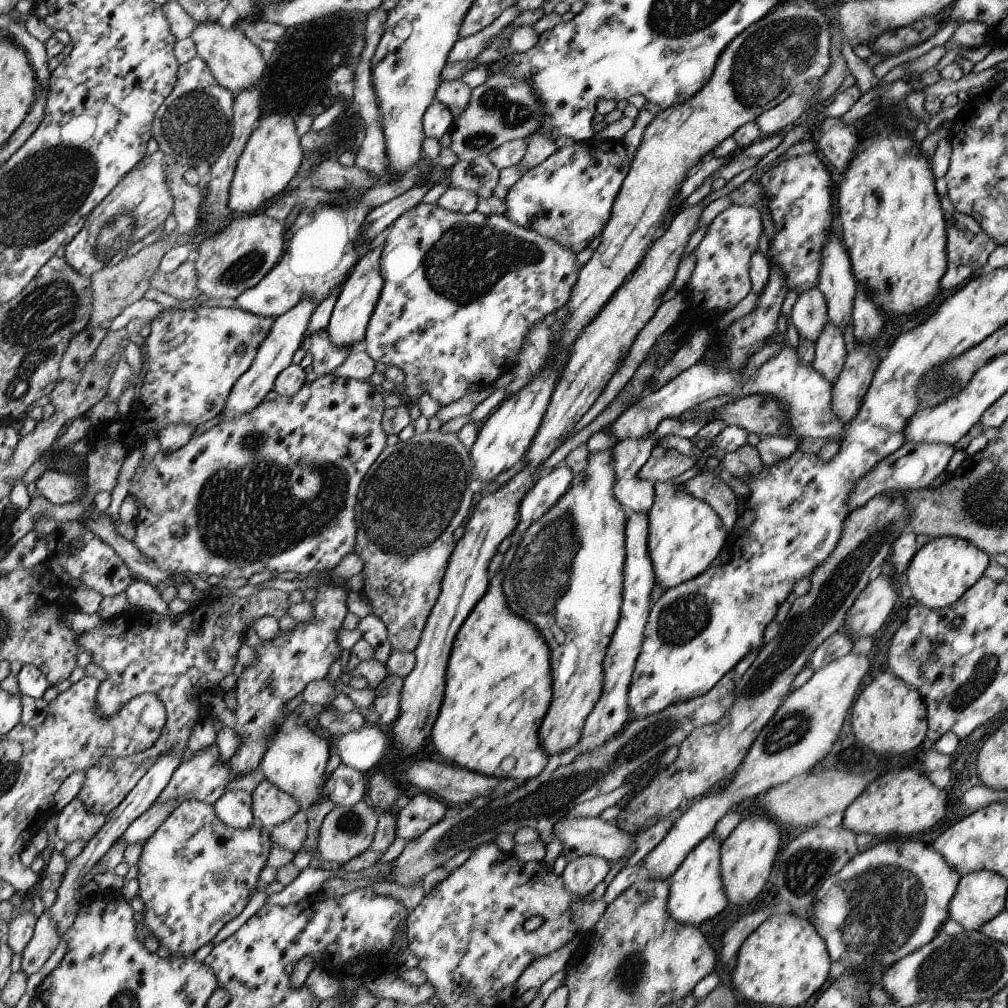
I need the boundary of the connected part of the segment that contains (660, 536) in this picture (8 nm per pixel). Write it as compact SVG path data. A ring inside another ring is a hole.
M671 481L655 483L655 497L653 501L654 504L651 506L648 514L647 547L653 566L655 585L660 584L667 591L700 576L705 570L708 570L712 560L727 546L728 532L723 527L720 517L711 509L711 506L707 502L698 500L684 492L684 486L682 485L675 485Z

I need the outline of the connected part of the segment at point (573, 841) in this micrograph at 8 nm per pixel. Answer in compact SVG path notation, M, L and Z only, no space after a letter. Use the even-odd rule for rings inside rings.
M601 817L564 819L554 823L553 832L564 844L563 852L567 862L582 855L594 855L605 858L612 864L618 860L629 859L636 850L634 837L628 831L617 827L614 823L602 820Z

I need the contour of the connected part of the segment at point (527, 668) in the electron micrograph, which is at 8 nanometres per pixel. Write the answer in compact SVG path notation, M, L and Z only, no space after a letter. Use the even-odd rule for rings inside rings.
M504 572L496 573L491 581L488 592L482 597L481 602L474 608L473 612L469 614L468 620L465 621L465 624L460 628L460 632L457 633L456 644L453 645L452 656L449 658L448 675L445 677L444 702L441 706L437 722L433 726L431 742L434 744L434 748L447 761L454 762L459 767L462 766L462 768L480 773L481 775L488 775L489 777L499 779L512 778L514 780L520 780L520 782L525 782L537 777L545 770L544 767L548 764L549 755L542 748L540 728L553 700L552 658L549 645L546 646L546 642L544 642L545 638L542 638L542 634L538 634L534 623L510 610L504 591L504 580Z

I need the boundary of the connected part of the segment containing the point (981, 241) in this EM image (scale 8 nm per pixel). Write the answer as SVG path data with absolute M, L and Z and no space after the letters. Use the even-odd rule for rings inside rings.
M952 212L945 226L947 236L947 267L941 278L941 290L952 292L958 290L964 282L970 280L978 268L986 264L989 254L997 247L995 240L986 234L982 227L970 215Z

